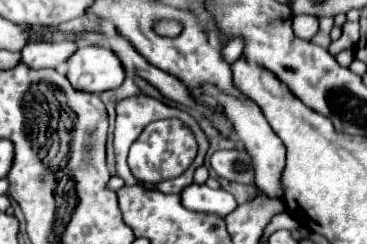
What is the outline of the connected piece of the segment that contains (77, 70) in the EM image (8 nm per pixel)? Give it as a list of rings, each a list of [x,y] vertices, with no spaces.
[[[79,46],[67,60],[67,80],[81,92],[99,94],[121,86],[125,70],[109,48]]]

